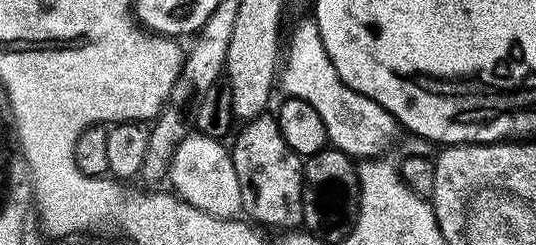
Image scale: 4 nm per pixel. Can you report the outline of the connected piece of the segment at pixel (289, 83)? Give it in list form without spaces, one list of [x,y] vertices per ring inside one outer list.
[[[314,17],[303,18],[292,28],[291,39],[285,42],[277,82],[281,90],[283,86],[282,93],[286,97],[305,100],[305,104],[317,111],[325,124],[327,141],[334,149],[350,154],[355,160],[370,160],[388,153],[386,150],[397,131],[395,117],[381,108],[381,104],[341,80],[337,68],[333,68],[333,60],[329,60],[329,52],[325,52]]]

